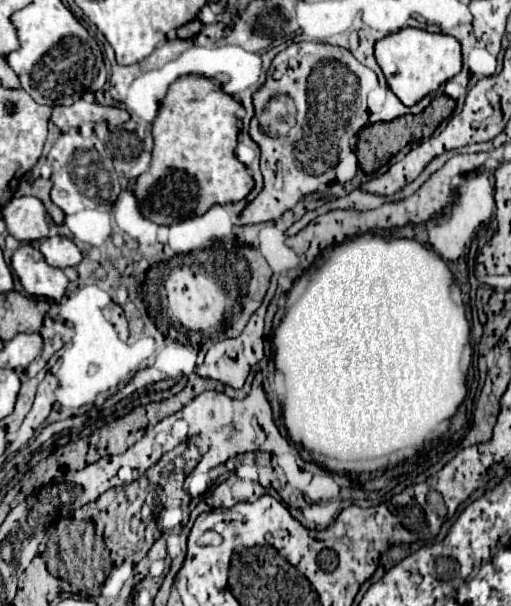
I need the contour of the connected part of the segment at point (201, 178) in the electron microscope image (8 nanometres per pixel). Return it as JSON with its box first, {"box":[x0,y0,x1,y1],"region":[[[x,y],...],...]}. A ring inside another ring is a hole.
{"box":[135,74,255,224],"region":[[[187,74],[177,78],[159,108],[157,120],[153,122],[153,158],[151,158],[151,180],[149,172],[137,178],[135,198],[139,202],[141,214],[157,224],[175,224],[187,220],[189,216],[201,216],[215,204],[229,204],[243,200],[255,186],[253,176],[247,166],[235,156],[239,128],[237,128],[237,110],[243,108],[241,102],[229,96],[221,84],[211,78]]]}

